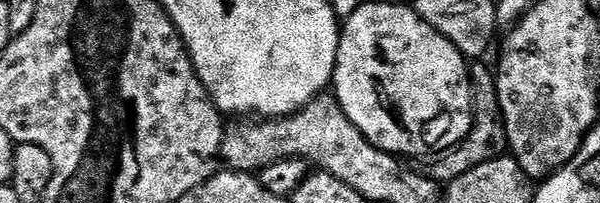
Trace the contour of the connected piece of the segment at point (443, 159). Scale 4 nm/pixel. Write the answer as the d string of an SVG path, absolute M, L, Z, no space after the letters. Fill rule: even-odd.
M474 63L469 70L472 92L472 127L469 134L454 150L448 151L447 153L440 155L436 160L430 161L433 163L431 163L428 168L425 168L427 177L433 179L437 183L446 184L452 182L457 176L464 175L465 172L469 172L473 168L479 167L483 163L487 163L489 160L502 157L508 151L508 134L504 124L503 113L500 110L499 97L496 92L495 74L492 69L490 71L483 64L485 63Z

